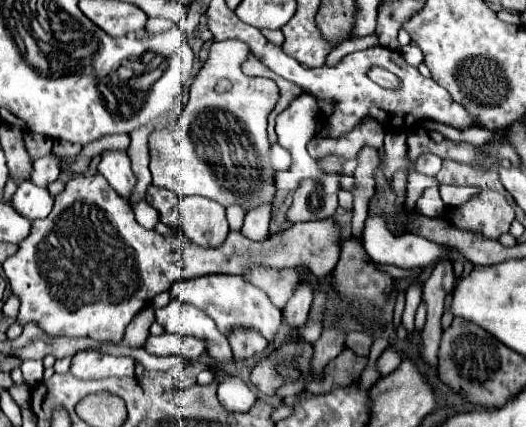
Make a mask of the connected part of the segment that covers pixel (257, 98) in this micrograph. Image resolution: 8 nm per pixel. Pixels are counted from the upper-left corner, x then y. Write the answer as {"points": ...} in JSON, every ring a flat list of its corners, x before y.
{"points":[[239,40,213,42,209,58,199,70,191,86,189,104,177,122,163,130,155,130,149,136,149,170,153,174,153,186,173,190,179,198,199,194,207,196,221,206,241,206,245,212,263,204,275,208,275,168,269,160,269,140,267,140,267,116,279,100,279,88,267,78,247,78,241,72,241,64,247,59,249,46]]}

